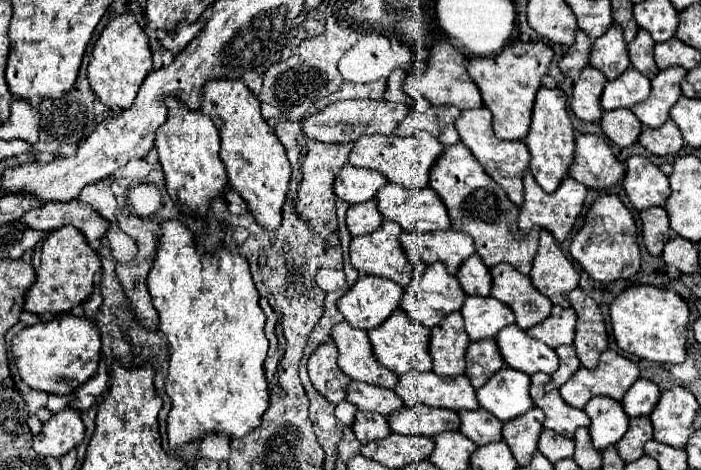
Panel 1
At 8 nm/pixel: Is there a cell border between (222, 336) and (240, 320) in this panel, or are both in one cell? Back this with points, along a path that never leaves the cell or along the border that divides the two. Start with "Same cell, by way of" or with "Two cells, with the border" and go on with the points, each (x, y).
Same cell, by way of (233, 329)

